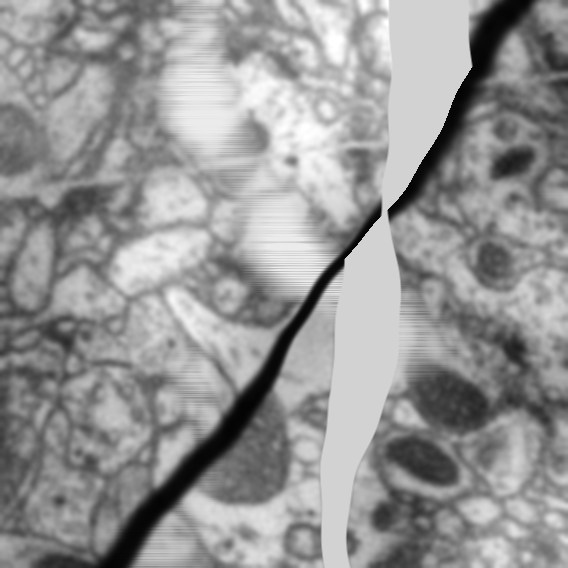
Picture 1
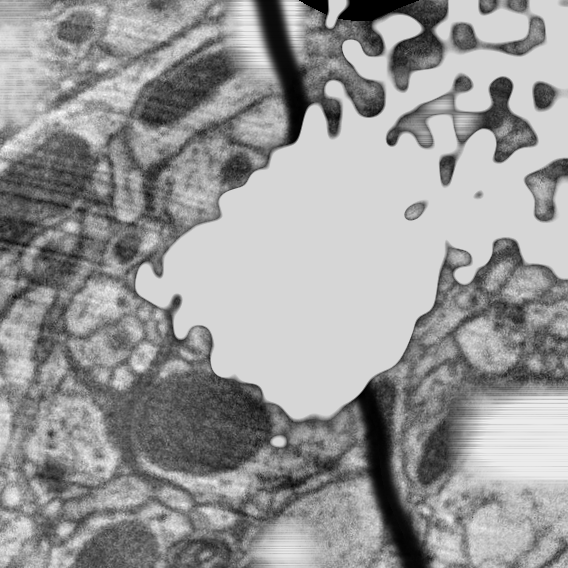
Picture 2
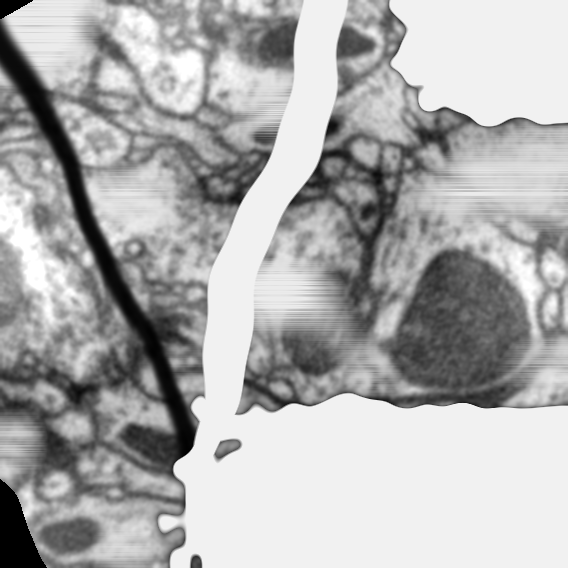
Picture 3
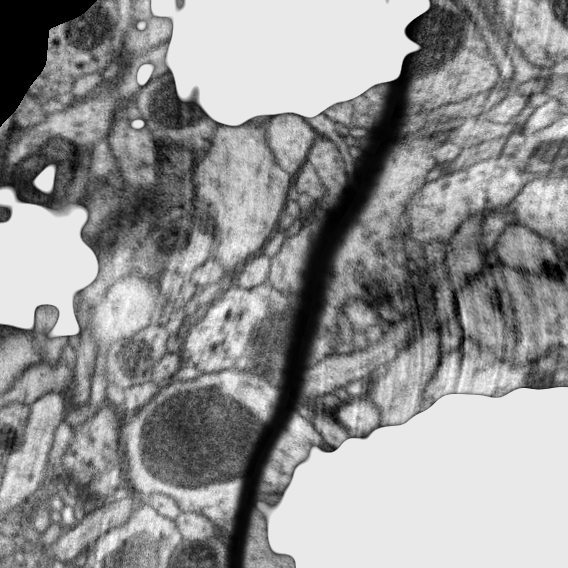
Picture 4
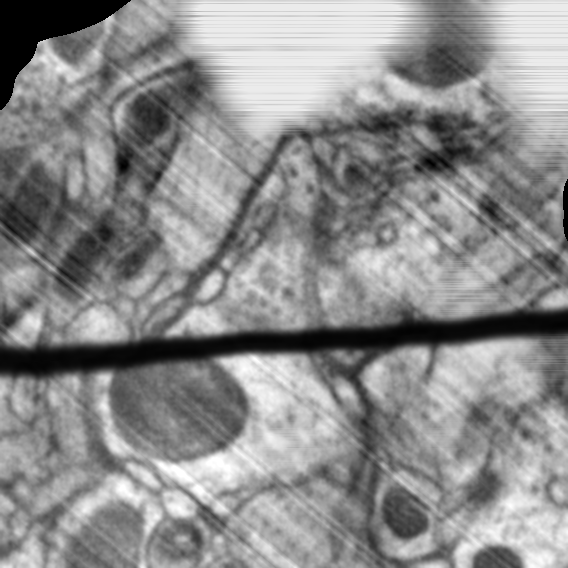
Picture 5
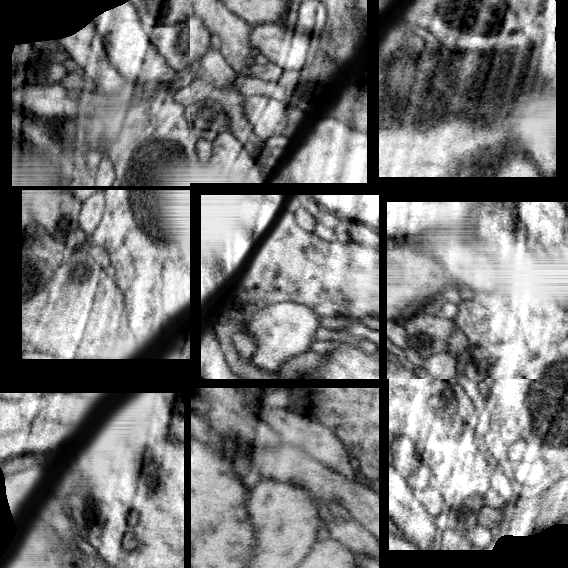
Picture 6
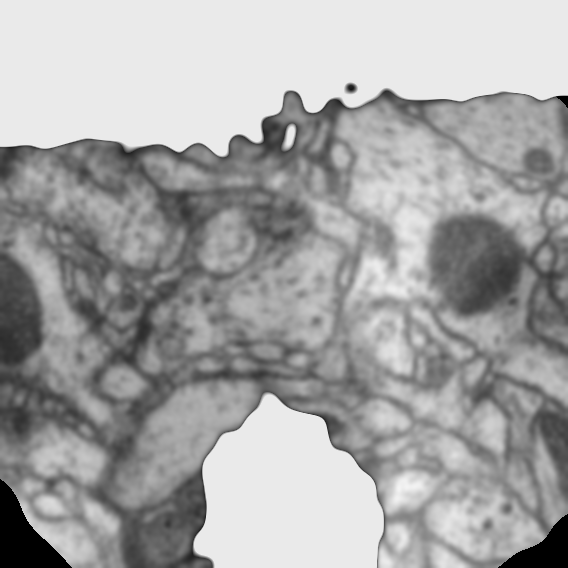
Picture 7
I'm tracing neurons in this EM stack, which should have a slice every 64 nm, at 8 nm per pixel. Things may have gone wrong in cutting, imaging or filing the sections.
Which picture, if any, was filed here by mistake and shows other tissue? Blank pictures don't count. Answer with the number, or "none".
1

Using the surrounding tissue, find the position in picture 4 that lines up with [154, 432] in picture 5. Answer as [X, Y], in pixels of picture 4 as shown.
[176, 464]

